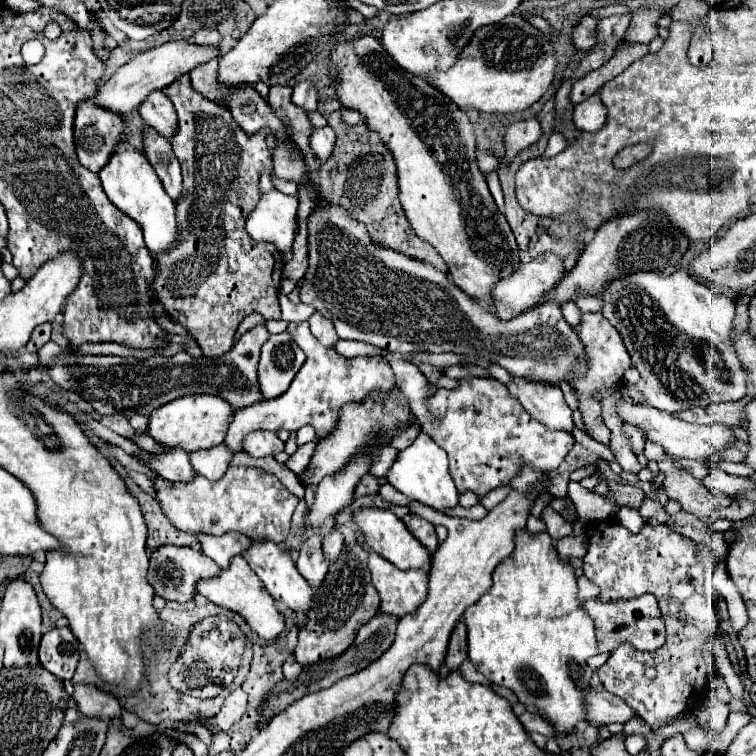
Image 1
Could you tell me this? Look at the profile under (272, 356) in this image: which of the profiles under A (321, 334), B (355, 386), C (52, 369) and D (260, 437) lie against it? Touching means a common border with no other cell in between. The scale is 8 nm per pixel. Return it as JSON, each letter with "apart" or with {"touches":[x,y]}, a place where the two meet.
{"A":"apart","B":{"touches":[285,391]},"C":{"touches":[256,369]},"D":"apart"}

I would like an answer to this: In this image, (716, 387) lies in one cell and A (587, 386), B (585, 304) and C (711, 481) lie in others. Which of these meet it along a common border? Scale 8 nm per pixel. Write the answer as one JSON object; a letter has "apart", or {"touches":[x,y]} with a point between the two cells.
{"A":{"touches":[619,336]},"B":{"touches":[602,304]},"C":"apart"}

